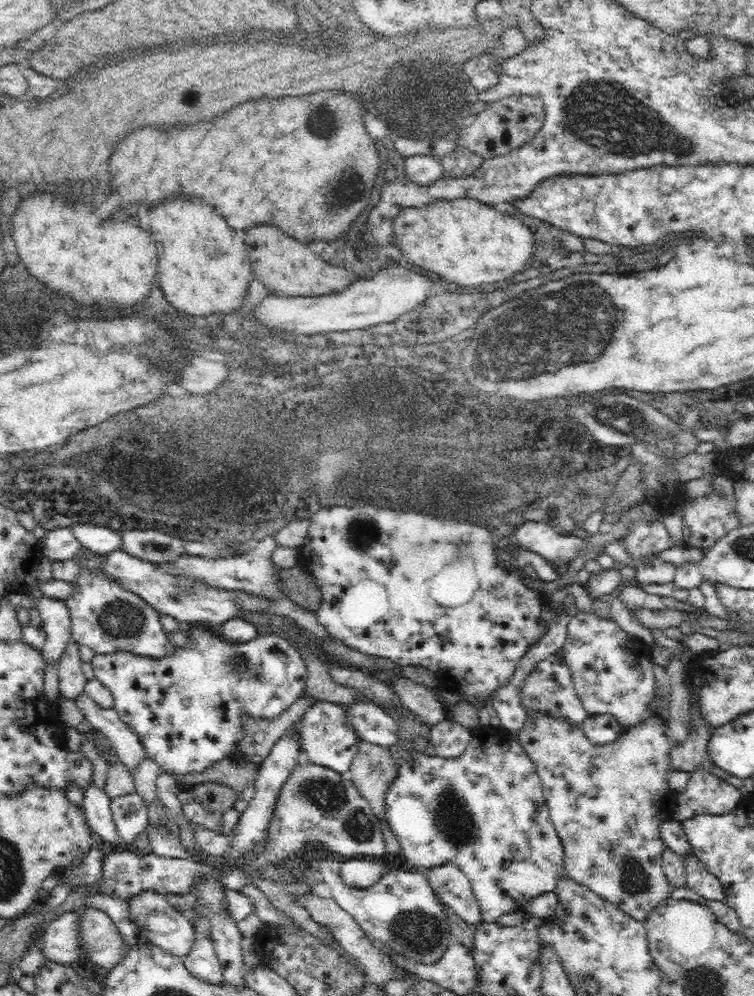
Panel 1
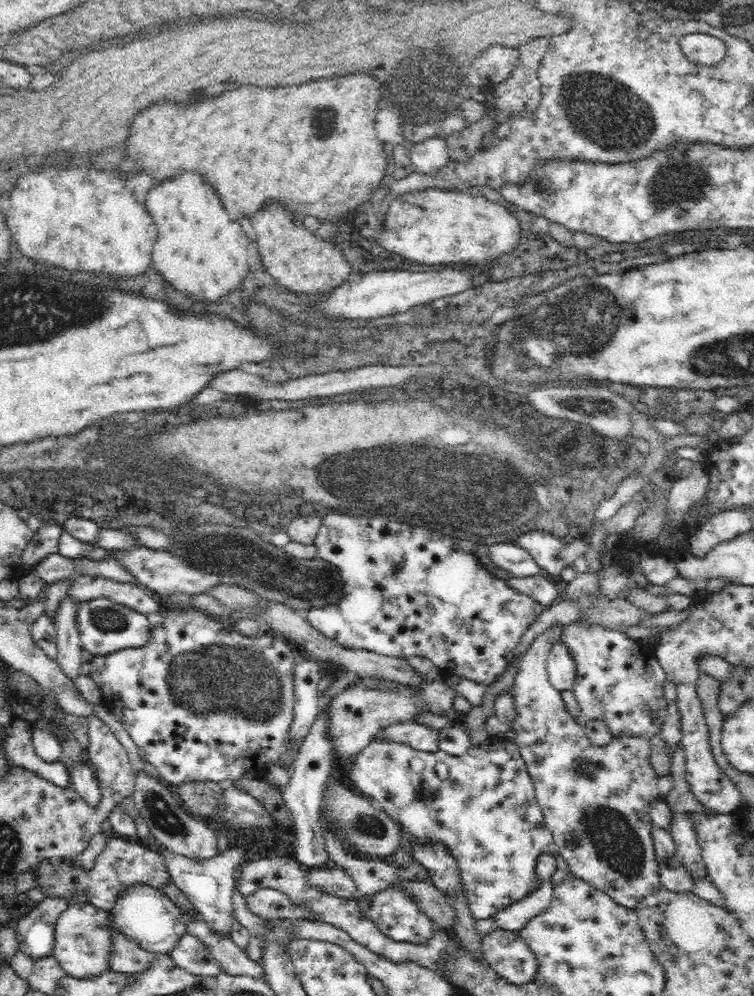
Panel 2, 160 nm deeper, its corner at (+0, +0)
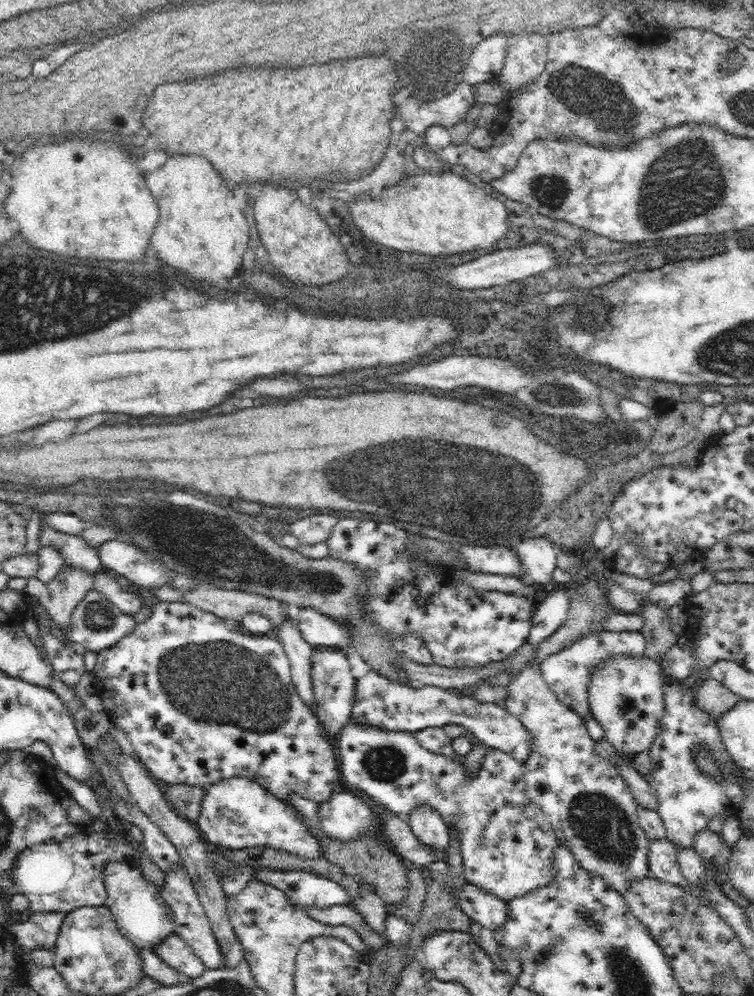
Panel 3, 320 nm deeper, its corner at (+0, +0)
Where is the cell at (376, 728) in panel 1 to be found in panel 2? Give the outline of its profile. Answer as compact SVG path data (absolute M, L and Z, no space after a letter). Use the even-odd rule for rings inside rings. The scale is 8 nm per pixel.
M414 721L392 722L380 728L374 739L384 739L410 745L416 750L436 752L438 748L438 729Z

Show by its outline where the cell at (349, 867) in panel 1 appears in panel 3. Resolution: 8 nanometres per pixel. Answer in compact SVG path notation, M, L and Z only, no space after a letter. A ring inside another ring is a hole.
M262 868L255 873L255 879L282 890L295 905L328 908L334 904L346 905L352 902L346 889L340 884L336 884L320 874L314 874L314 872L304 870L276 872L276 870Z

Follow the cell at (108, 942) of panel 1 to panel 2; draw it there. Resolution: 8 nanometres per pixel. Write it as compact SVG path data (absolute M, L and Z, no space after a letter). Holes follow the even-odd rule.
M110 926L110 935L113 936L110 970L128 974L142 972L152 966L154 953L143 950L135 941L124 937L114 926Z

